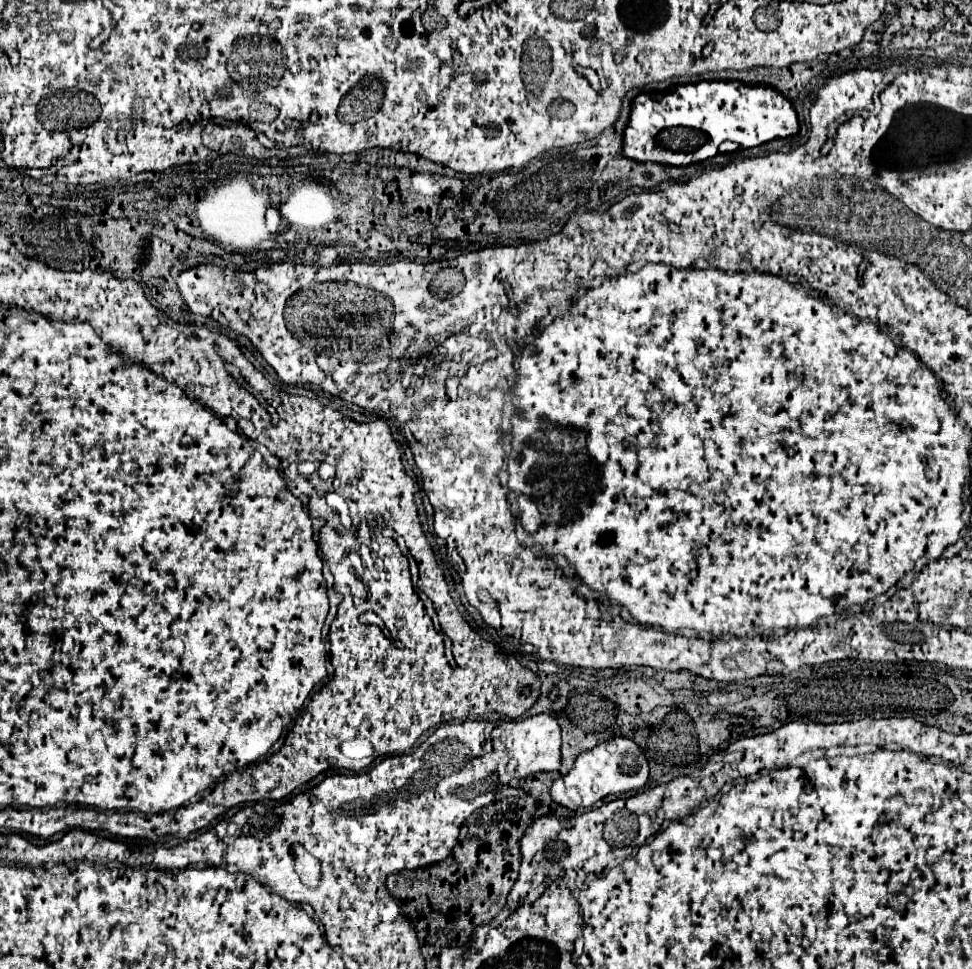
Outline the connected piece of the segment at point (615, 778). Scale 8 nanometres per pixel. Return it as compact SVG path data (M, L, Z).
M615 736L614 739L602 741L594 749L580 753L574 767L564 777L558 777L554 781L550 795L556 805L576 811L576 809L592 807L606 795L640 789L646 785L646 781L648 781L648 761L646 761L642 749L626 737Z

